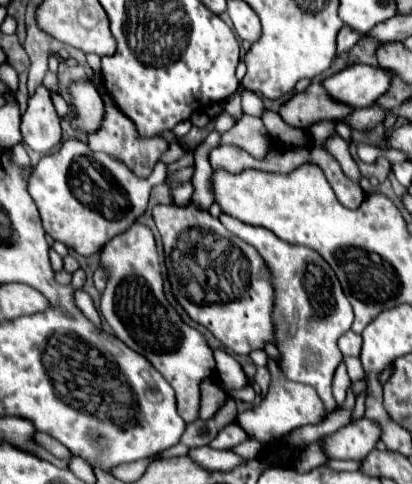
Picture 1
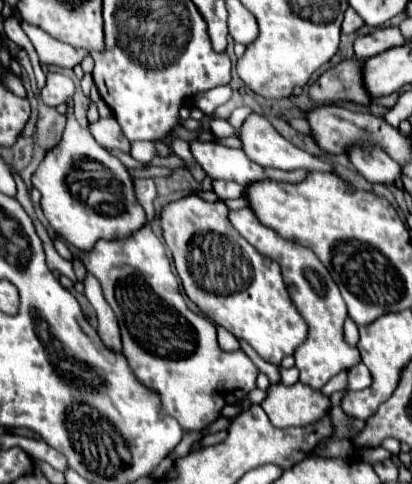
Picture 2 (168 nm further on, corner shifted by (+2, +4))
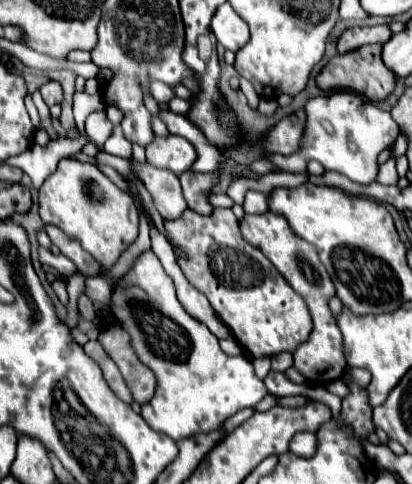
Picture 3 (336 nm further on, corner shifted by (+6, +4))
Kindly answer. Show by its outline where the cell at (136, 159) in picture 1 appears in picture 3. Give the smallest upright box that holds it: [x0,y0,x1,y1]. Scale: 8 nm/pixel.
[86,110,112,144]

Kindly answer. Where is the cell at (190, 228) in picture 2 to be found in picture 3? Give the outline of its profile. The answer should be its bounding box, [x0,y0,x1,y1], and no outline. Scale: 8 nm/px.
[164,208,312,358]

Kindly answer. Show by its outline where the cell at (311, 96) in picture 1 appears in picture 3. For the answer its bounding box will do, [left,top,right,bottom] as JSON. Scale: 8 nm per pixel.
[316,44,396,102]

